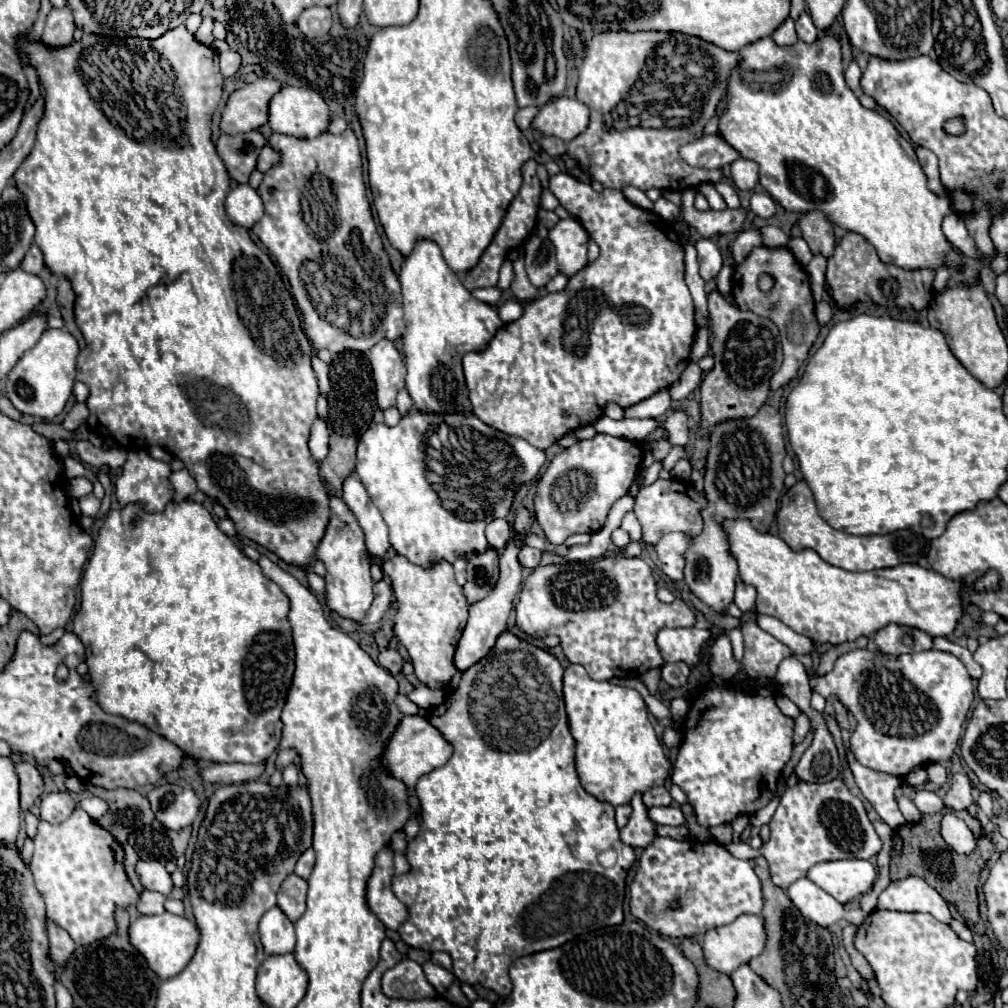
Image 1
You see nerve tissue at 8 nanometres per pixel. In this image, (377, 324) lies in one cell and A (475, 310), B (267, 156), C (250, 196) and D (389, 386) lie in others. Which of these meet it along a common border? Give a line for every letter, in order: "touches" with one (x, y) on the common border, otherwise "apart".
A: touches (401, 305)
B: touches (278, 157)
C: touches (263, 206)
D: touches (377, 342)

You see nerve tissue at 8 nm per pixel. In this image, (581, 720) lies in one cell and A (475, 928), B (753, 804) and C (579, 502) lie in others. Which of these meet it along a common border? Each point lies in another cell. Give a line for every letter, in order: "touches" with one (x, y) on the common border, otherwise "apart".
A: touches (575, 749)
B: touches (670, 772)
C: apart

